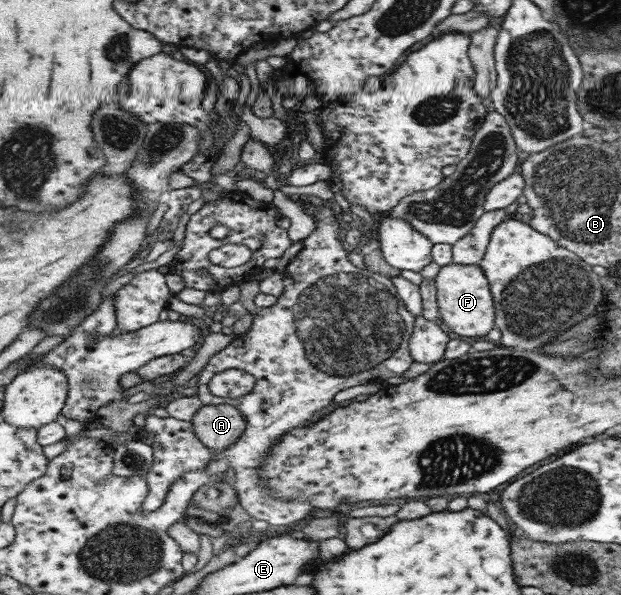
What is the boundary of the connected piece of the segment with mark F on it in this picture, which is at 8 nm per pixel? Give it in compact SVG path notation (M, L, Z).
M480 265L444 266L434 280L438 288L439 311L443 323L461 338L484 337L496 325L495 299L491 284Z

